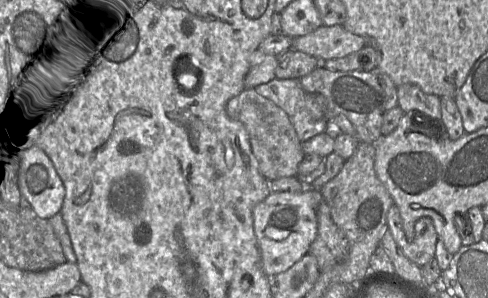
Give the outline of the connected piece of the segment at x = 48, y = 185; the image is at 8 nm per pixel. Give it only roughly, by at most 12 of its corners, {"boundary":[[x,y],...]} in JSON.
{"boundary":[[21,149],[20,194],[40,218],[61,211],[65,187],[40,149]]}

